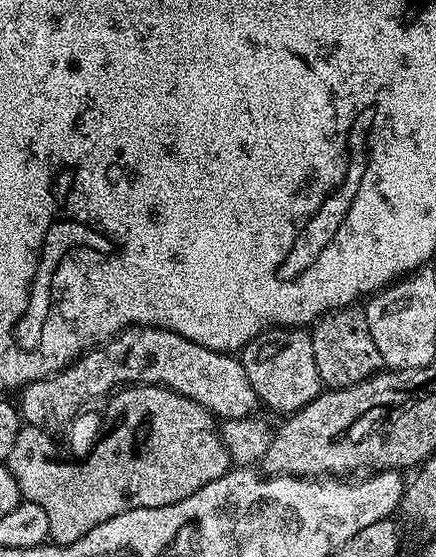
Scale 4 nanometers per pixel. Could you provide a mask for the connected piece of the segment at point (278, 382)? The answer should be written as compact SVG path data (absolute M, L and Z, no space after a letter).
M268 328L241 349L240 359L259 401L281 414L298 412L324 391L320 370L316 370L316 358L312 354L310 333L302 328Z

